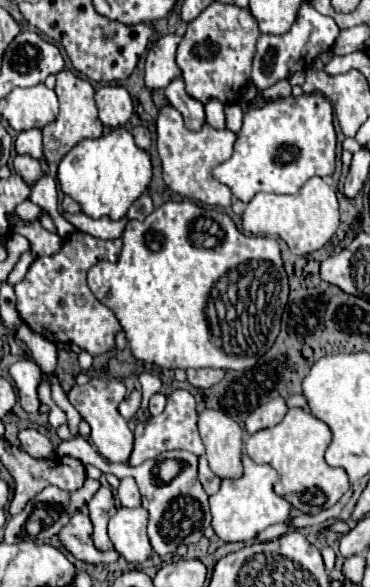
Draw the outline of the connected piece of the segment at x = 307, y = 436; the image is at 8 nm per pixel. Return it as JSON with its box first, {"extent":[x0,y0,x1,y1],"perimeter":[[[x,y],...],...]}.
{"extent":[245,408,349,514],"perimeter":[[[291,408],[285,418],[271,428],[263,428],[249,436],[245,444],[247,456],[257,464],[269,464],[277,470],[275,494],[285,498],[293,508],[303,514],[317,514],[333,506],[349,488],[349,478],[343,468],[327,466],[323,454],[331,442],[331,430],[325,422],[315,418],[303,408]]]}

